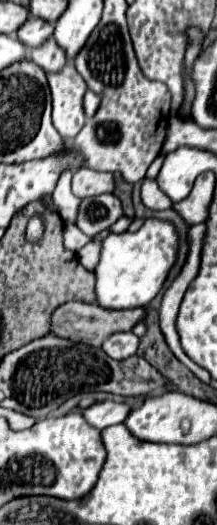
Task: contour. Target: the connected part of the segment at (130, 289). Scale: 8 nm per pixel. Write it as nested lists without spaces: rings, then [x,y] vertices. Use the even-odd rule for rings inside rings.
[[[146,220],[138,232],[108,234],[100,246],[100,260],[94,270],[98,306],[110,310],[144,308],[160,292],[168,270],[176,260],[178,236],[170,222]]]

